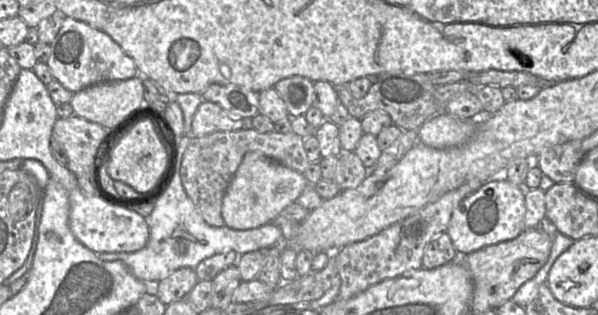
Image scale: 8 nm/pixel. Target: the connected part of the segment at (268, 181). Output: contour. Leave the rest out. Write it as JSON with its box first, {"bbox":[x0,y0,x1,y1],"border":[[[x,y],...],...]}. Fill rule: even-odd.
{"bbox":[221,152,308,230],"border":[[[248,152],[244,155],[223,196],[221,215],[224,224],[234,230],[254,229],[269,224],[286,207],[296,202],[307,185],[308,182],[302,173],[260,152]]]}

